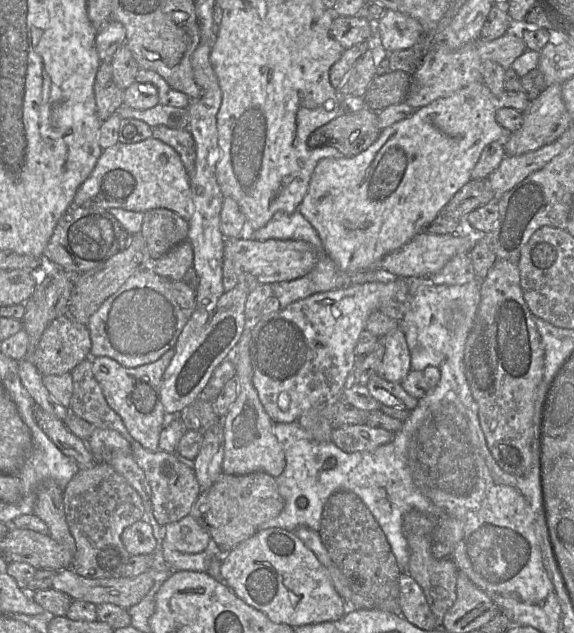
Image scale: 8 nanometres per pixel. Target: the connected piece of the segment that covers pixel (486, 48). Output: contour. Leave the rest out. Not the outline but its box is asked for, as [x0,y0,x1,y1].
[477,33,527,70]

